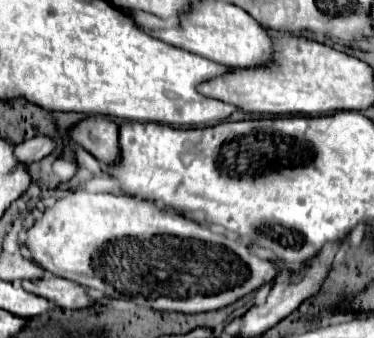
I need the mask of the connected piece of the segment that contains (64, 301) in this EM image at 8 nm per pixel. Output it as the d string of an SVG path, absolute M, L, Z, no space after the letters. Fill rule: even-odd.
M45 274L43 278L39 280L23 280L21 286L31 292L31 294L37 294L61 308L85 308L85 306L91 306L95 300L87 296L85 288L79 286L79 284L73 284L71 280L65 280L65 278L59 278L59 276L51 276L51 274Z

